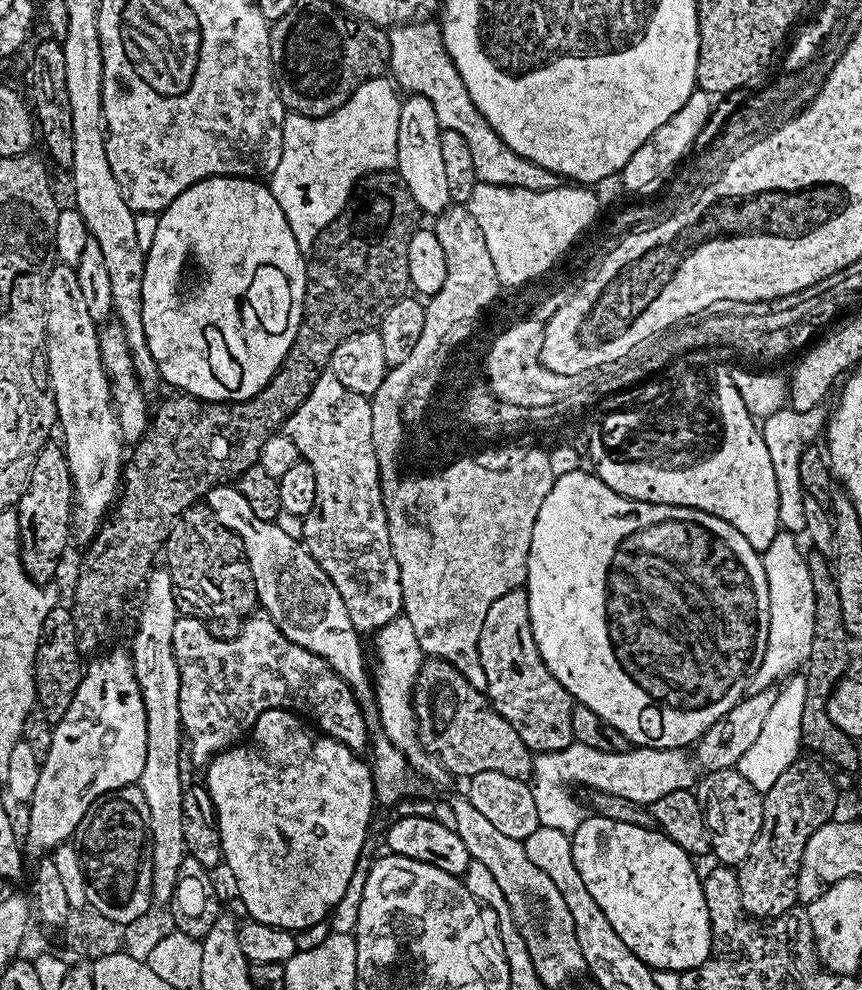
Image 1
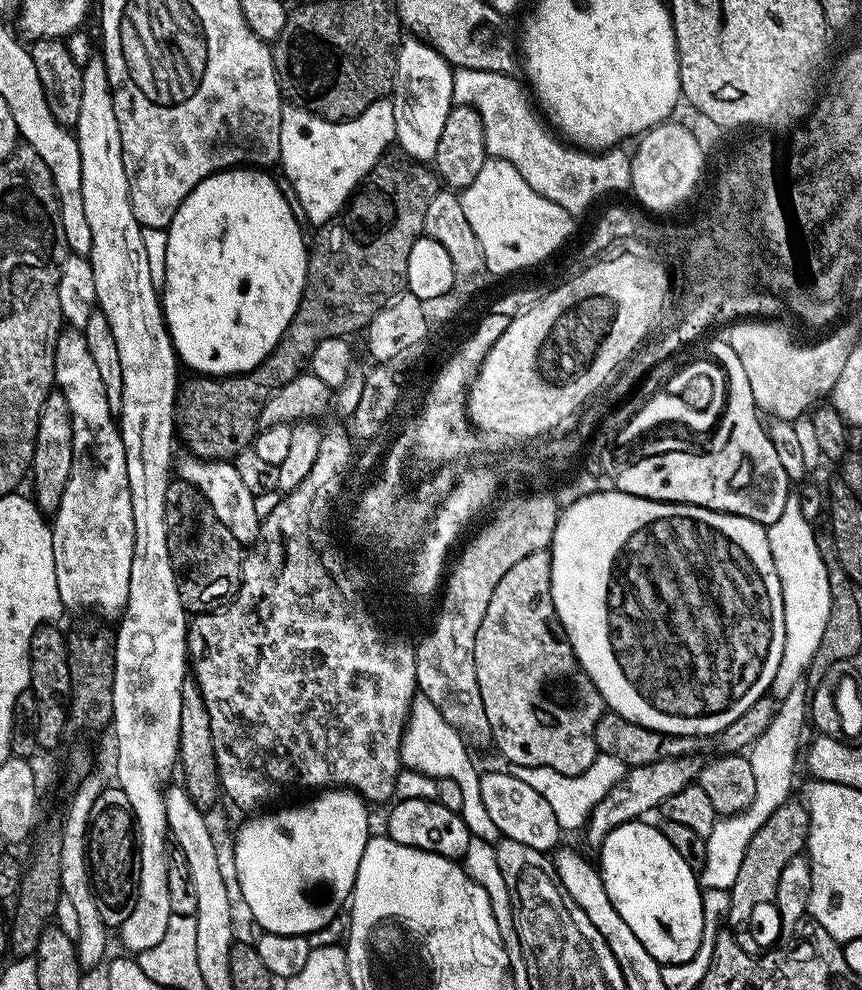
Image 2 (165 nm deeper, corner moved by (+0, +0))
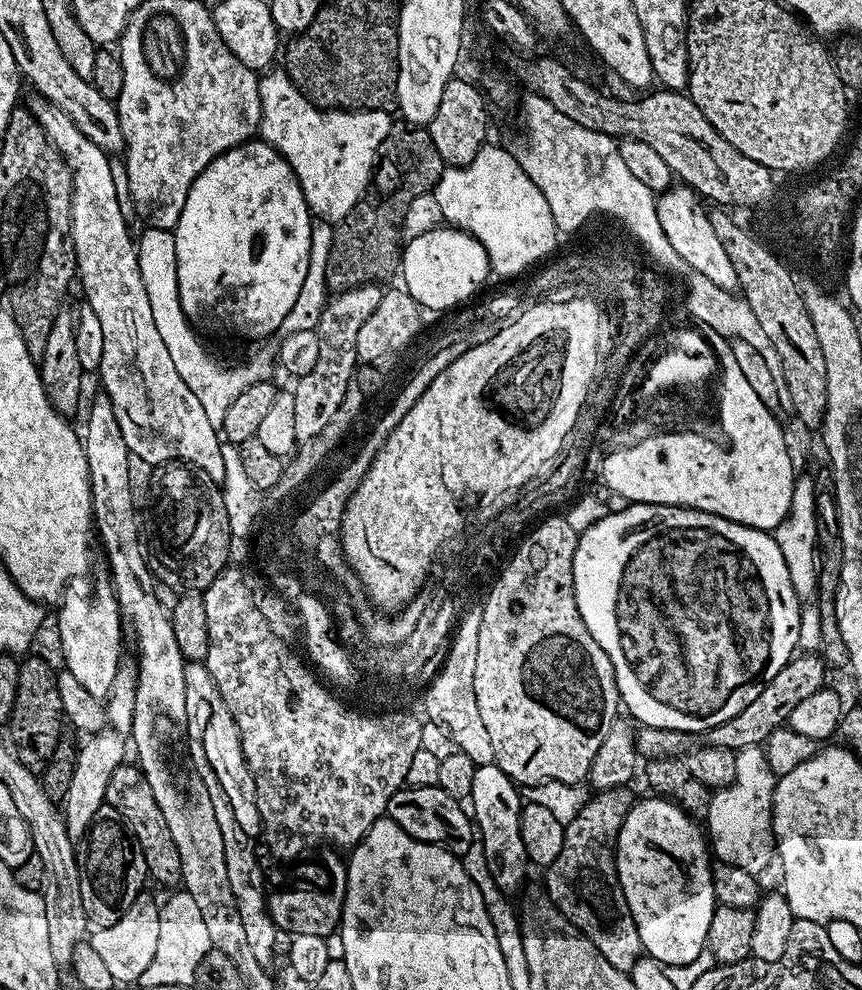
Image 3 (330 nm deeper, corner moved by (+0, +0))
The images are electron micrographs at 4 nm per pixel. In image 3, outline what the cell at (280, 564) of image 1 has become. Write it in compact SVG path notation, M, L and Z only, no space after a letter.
M36 98L33 104L30 104L30 111L36 120L42 126L42 130L50 138L50 142L62 153L66 166L72 175L72 201L70 202L70 230L72 231L72 252L76 256L76 276L78 284L84 287L83 299L90 306L90 310L94 310L98 323L102 326L102 362L98 369L98 377L100 376L99 387L102 389L103 395L110 398L110 406L114 406L114 418L118 420L118 427L122 430L122 438L126 442L129 453L137 461L145 460L148 464L156 464L155 466L163 466L169 462L183 462L191 464L194 468L201 468L206 474L210 474L210 478L220 482L224 479L222 454L220 446L221 437L218 430L214 426L210 426L210 418L206 418L206 410L202 410L202 406L198 402L198 398L190 390L190 386L186 386L186 382L182 382L182 377L178 375L178 370L174 366L174 361L170 358L170 353L166 351L166 346L162 343L162 338L158 334L158 329L154 326L154 317L150 311L150 302L146 299L146 286L142 286L142 274L138 270L138 254L136 253L136 240L134 236L128 233L128 224L126 214L122 210L122 206L116 197L114 190L114 174L112 173L113 161L110 159L109 153L102 151L98 146L94 146L94 142L90 142L90 138L86 138L86 134L82 134L78 130L78 126L74 126L74 122L70 122L70 118L62 110L58 110L58 106L54 106L49 100Z

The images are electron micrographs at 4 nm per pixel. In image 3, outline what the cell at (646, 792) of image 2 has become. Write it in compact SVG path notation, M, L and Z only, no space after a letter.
M628 786L602 788L589 795L574 818L564 826L562 850L554 862L547 865L546 891L552 904L581 932L618 971L631 973L642 949L638 926L630 914L626 894L616 873L616 839L620 827L634 803L633 789Z

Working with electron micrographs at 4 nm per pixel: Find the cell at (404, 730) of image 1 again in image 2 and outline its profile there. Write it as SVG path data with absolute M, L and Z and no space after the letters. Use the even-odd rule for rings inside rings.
M417 695L412 702L412 709L408 715L408 721L402 734L400 743L400 763L405 769L418 771L424 775L432 776L436 781L449 780L458 786L462 793L462 810L460 816L466 822L468 832L471 836L482 838L486 842L495 845L501 839L498 826L490 818L490 813L486 811L486 805L482 802L482 786L480 785L481 769L476 769L476 764L472 761L472 756L468 753L469 745L460 731L430 702L430 698ZM465 744L465 745L464 745Z

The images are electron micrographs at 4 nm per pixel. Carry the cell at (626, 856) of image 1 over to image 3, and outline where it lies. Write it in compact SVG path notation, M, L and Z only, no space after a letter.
M655 794L649 795L649 797L649 800L637 799L622 822L622 826L620 827L620 837L616 839L616 846L614 849L616 853L616 873L620 879L622 890L626 894L626 902L630 906L630 914L638 926L638 938L640 939L641 949L661 966L694 962L694 958L698 958L698 954L702 954L706 950L707 930L710 928L710 922L717 907L714 886L712 885L710 848L706 843L706 836L702 831L701 825L699 828L699 826L696 825L699 823L697 823L693 817L685 814L678 805L673 804L670 800L665 800Z

